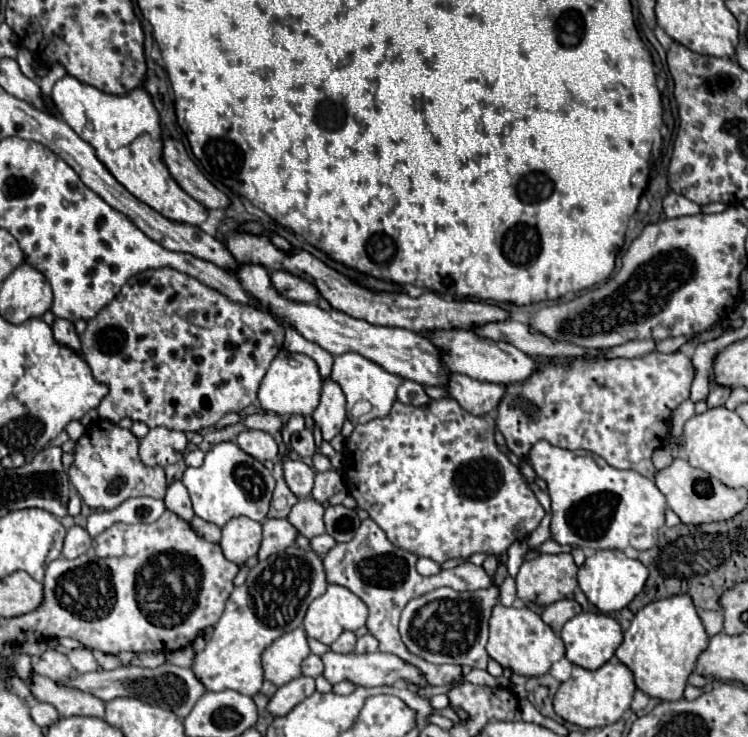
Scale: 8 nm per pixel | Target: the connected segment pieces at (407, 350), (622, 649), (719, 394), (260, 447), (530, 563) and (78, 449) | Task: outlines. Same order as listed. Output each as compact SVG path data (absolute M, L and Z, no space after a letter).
M255 264L239 266L239 270L235 272L235 278L245 286L245 290L249 290L257 300L261 300L261 304L271 306L275 316L283 318L301 336L319 344L323 350L331 352L333 356L347 354L347 352L357 352L363 358L379 364L387 372L391 372L395 376L401 376L405 380L419 382L423 386L447 386L447 382L451 378L451 370L447 368L447 364L443 360L445 350L437 348L429 338L425 338L417 332L409 332L405 328L375 326L375 324L369 324L365 320L357 320L357 318L353 318L345 312L339 312L339 310L327 310L325 312L325 310L321 310L319 306L313 306L313 304L289 302L271 288L269 272L261 266L255 266Z
M671 596L669 600L647 604L635 614L615 656L633 672L641 692L651 698L673 702L683 698L687 678L707 644L709 638L689 596Z
M713 388L707 398L707 408L719 408L721 404L725 404L729 394L731 394L731 390L727 390L727 388Z
M245 430L237 436L237 446L255 460L277 460L277 444L271 434L261 430Z
M539 554L533 560L525 560L517 574L517 598L529 608L545 608L563 600L577 588L577 570L571 554Z
M93 420L85 428L85 436L77 440L75 446L75 462L67 470L71 484L79 492L81 500L93 508L105 508L113 510L119 504L123 504L127 498L137 496L151 496L151 498L163 498L167 490L167 478L161 466L147 468L141 464L137 454L139 440L125 428L119 428L117 424L111 426L109 420Z

